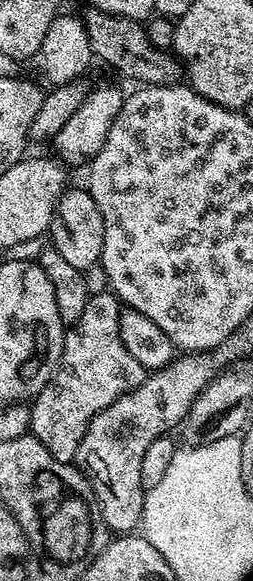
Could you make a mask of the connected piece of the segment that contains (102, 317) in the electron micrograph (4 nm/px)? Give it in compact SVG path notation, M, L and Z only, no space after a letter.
M112 292L90 294L87 308L83 308L83 316L79 316L79 320L66 329L57 373L54 374L52 382L48 382L40 390L29 408L29 430L33 437L43 444L43 448L47 448L51 456L55 456L55 460L72 463L76 459L79 444L93 417L103 412L103 408L115 404L119 396L137 390L139 384L143 384L146 380L147 371L143 368L143 364L139 364L139 360L135 360L135 356L127 352L123 339L119 337L119 316L122 309L122 303Z

